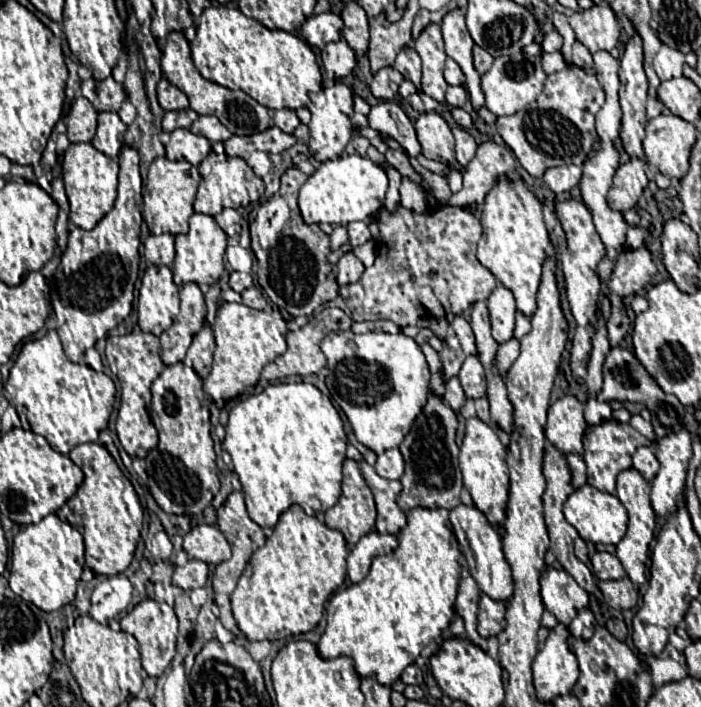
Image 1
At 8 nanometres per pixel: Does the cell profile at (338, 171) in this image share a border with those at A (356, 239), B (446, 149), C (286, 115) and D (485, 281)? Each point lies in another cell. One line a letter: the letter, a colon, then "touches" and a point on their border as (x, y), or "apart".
A: touches (356, 220)
B: apart
C: apart
D: touches (377, 210)

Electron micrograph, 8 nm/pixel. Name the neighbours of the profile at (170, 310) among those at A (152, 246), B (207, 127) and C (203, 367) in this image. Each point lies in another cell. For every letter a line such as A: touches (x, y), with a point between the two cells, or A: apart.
A: touches (158, 265)
B: apart
C: apart

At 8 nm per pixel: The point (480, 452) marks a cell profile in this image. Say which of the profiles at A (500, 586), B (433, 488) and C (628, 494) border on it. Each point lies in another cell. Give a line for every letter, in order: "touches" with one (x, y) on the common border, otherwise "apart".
A: touches (484, 514)
B: touches (459, 467)
C: apart

